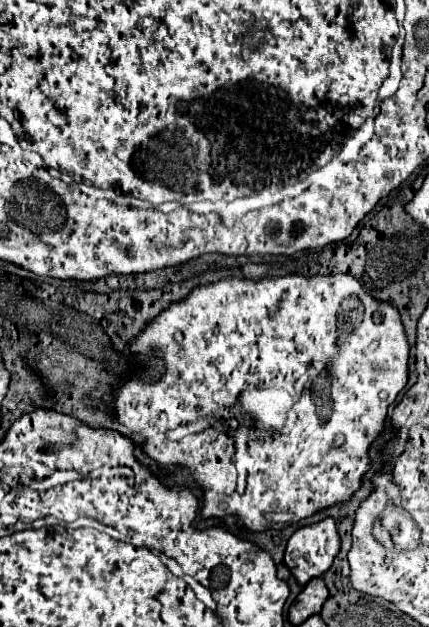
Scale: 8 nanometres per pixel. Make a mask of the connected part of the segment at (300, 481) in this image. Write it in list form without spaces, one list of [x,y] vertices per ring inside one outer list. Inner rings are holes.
[[[285,275],[285,277],[261,277],[259,281],[253,281],[253,279],[243,279],[243,277],[225,277],[225,279],[219,279],[215,283],[205,283],[205,285],[197,285],[185,299],[181,301],[173,301],[167,309],[163,309],[151,323],[147,323],[147,329],[143,329],[137,336],[130,340],[130,350],[133,351],[135,357],[139,357],[139,361],[135,363],[135,369],[133,373],[137,375],[131,375],[123,385],[115,387],[113,389],[113,405],[109,401],[105,401],[105,405],[111,407],[111,413],[113,413],[113,419],[117,419],[121,425],[125,425],[131,433],[135,435],[141,435],[141,437],[147,437],[147,441],[143,443],[143,451],[157,463],[158,472],[163,477],[170,477],[177,473],[177,467],[185,469],[191,477],[196,487],[201,489],[203,493],[203,507],[199,511],[199,517],[201,519],[211,519],[211,517],[225,517],[228,515],[236,515],[237,521],[241,520],[243,529],[247,531],[265,531],[267,525],[271,525],[267,521],[267,515],[269,513],[291,513],[292,518],[288,522],[289,525],[299,523],[311,515],[315,515],[317,511],[321,509],[327,509],[327,507],[333,507],[337,503],[345,503],[353,497],[353,493],[359,489],[361,481],[363,481],[363,475],[369,471],[371,467],[371,457],[369,457],[369,447],[371,443],[383,433],[385,429],[385,419],[387,419],[387,407],[395,401],[395,397],[399,395],[399,391],[407,385],[409,381],[409,369],[407,369],[407,361],[409,361],[409,343],[407,343],[407,337],[405,337],[405,329],[403,329],[403,323],[401,323],[401,317],[399,317],[399,309],[389,303],[389,301],[379,301],[375,297],[371,297],[355,277],[351,275],[313,275],[313,277],[303,277],[303,275]],[[321,373],[327,373],[329,381],[321,381]],[[247,387],[283,387],[291,393],[295,405],[291,407],[289,415],[287,415],[287,423],[283,425],[283,429],[279,431],[265,431],[265,429],[249,429],[249,437],[247,437],[247,443],[249,443],[249,455],[253,457],[253,467],[257,469],[251,469],[249,475],[247,475],[247,487],[245,487],[245,493],[239,497],[239,493],[235,491],[235,481],[237,481],[237,471],[235,471],[235,449],[231,445],[231,441],[227,439],[224,431],[219,431],[214,428],[205,429],[197,435],[187,435],[185,439],[181,441],[170,441],[166,433],[171,429],[177,429],[179,425],[189,425],[191,421],[195,419],[201,419],[201,417],[217,417],[219,421],[223,421],[227,427],[241,427],[243,423],[229,413],[229,409],[237,403],[237,399],[241,397],[241,393],[247,389]]]

